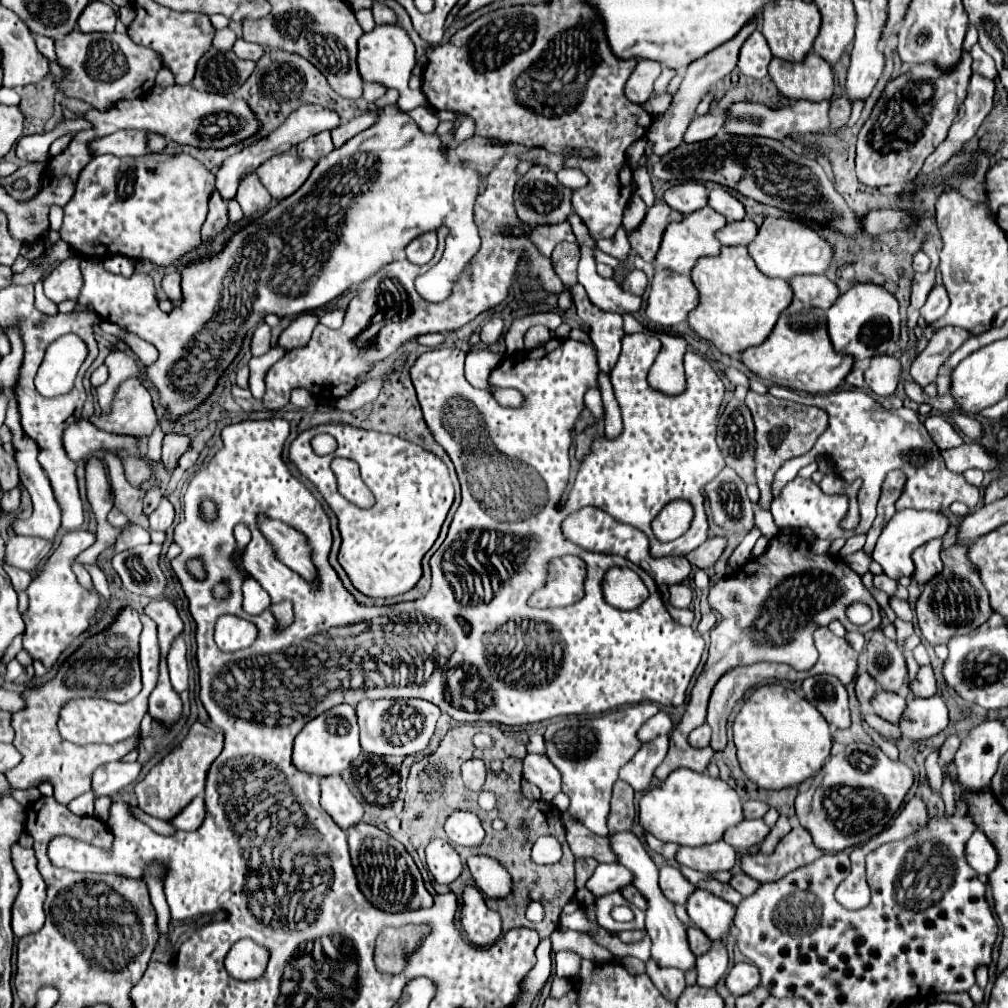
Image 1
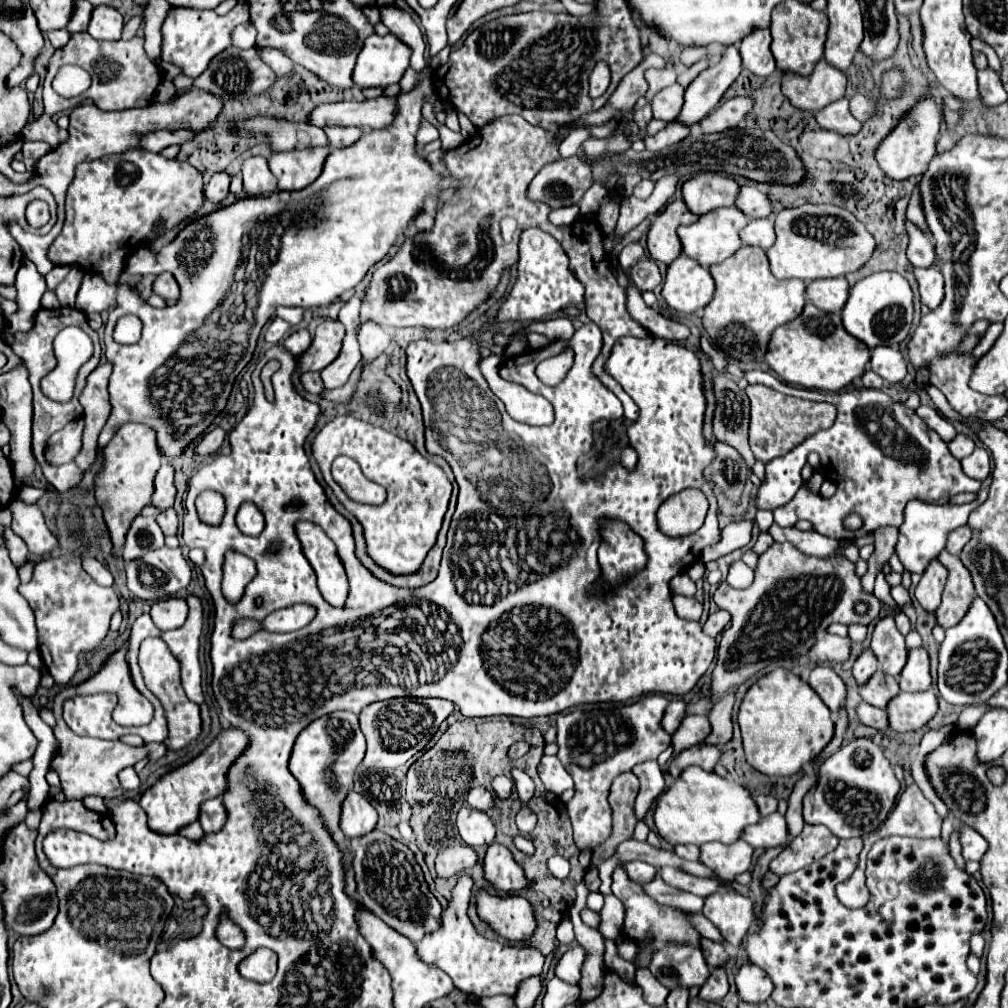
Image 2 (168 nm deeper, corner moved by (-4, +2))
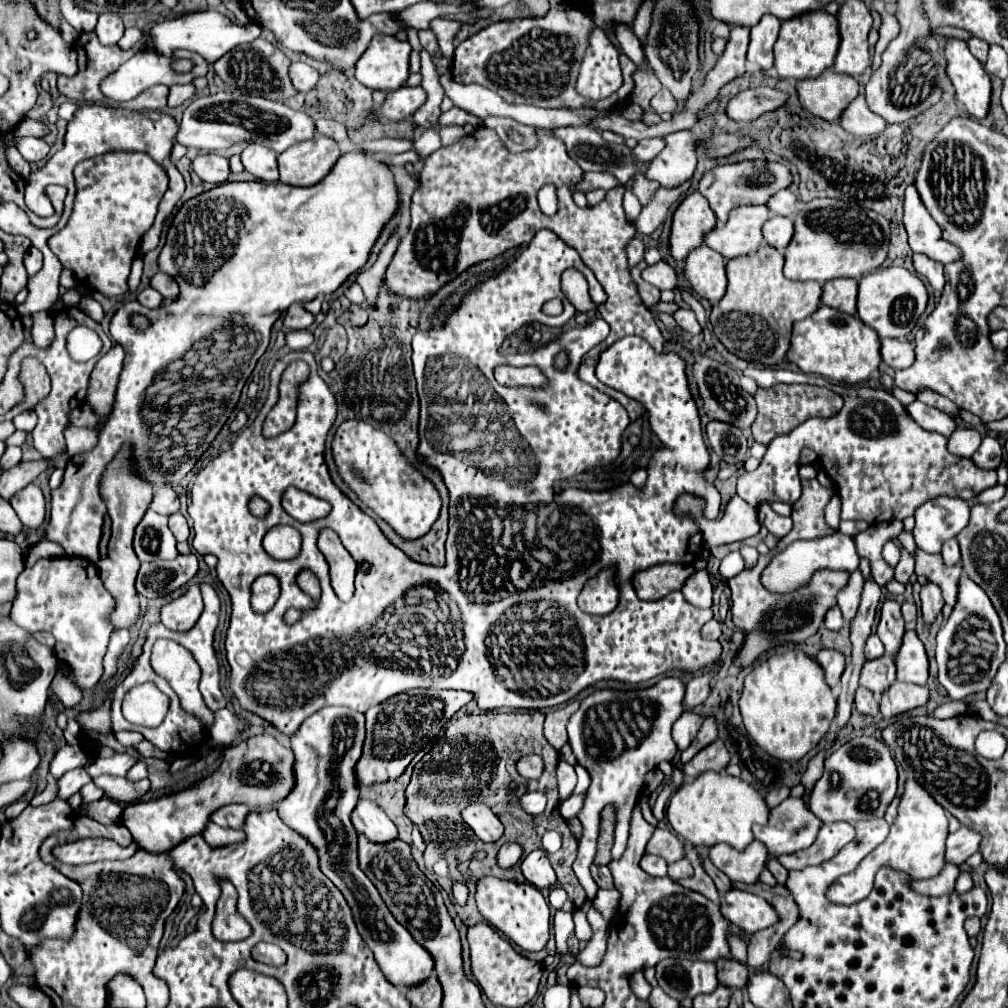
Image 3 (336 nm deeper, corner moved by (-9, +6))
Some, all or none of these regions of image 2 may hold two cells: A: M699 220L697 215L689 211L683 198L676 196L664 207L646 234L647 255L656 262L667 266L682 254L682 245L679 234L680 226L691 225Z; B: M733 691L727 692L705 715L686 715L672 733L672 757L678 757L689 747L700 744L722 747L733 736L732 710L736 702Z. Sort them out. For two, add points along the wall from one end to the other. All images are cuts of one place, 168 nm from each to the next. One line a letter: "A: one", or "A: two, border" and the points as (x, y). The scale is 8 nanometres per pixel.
A: one
B: two, border (707, 716), (710, 730), (703, 740), (704, 743)

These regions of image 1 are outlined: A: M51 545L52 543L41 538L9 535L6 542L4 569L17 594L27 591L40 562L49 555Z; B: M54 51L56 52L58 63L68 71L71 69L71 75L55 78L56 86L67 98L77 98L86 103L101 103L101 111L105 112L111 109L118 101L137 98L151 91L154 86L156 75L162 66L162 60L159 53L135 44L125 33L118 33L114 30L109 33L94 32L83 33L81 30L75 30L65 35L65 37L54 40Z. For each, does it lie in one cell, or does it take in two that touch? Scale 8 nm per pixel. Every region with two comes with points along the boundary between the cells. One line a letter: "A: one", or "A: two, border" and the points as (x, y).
A: two, border (5, 564), (21, 568), (32, 575)
B: one

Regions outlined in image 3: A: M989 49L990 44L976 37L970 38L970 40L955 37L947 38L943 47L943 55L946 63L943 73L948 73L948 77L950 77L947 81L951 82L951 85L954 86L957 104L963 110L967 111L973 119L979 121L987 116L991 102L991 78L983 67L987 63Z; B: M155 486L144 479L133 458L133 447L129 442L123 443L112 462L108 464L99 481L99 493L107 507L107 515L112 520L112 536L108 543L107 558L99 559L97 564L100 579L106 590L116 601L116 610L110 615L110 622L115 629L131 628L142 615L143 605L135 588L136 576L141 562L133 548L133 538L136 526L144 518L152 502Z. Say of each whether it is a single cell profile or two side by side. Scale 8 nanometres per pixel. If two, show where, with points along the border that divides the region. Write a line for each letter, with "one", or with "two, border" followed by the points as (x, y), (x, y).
A: two, border (967, 40), (969, 51), (982, 66)
B: one

